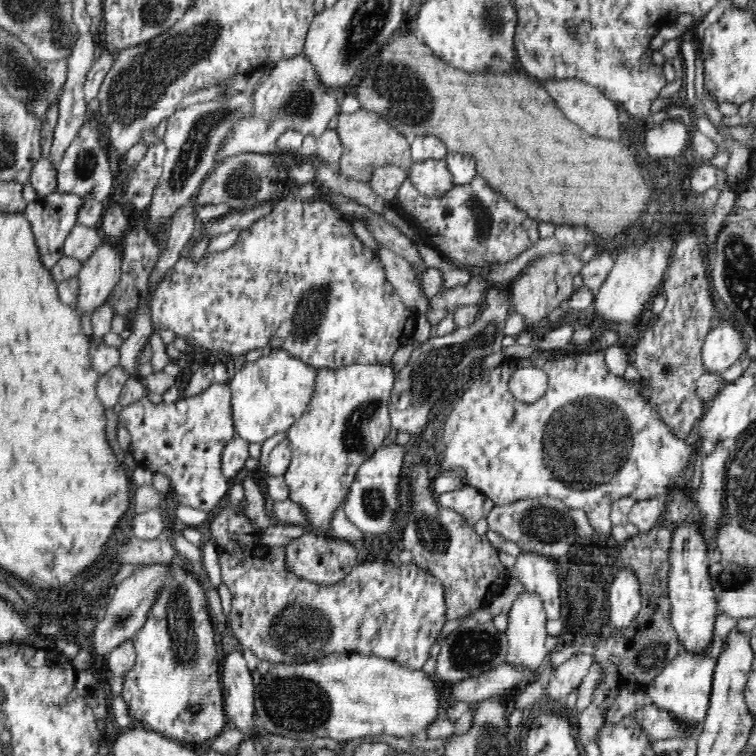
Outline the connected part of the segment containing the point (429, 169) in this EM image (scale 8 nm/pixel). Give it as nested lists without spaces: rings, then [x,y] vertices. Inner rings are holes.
[[[444,159],[412,160],[409,180],[424,195],[442,196],[454,188],[452,173]]]

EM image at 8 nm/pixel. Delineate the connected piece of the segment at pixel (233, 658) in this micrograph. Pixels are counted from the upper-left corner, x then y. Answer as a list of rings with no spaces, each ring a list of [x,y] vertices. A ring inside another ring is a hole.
[[[232,650],[230,656],[222,662],[221,685],[225,700],[225,714],[234,721],[246,734],[252,732],[253,700],[255,686],[252,683],[252,672],[244,660],[243,650]]]

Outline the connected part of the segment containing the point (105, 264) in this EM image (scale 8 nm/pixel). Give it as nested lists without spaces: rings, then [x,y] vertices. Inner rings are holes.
[[[100,244],[94,254],[83,262],[80,272],[77,274],[77,299],[75,306],[82,308],[81,312],[91,314],[98,311],[112,294],[113,288],[118,284],[121,277],[122,248],[111,246],[111,244]]]

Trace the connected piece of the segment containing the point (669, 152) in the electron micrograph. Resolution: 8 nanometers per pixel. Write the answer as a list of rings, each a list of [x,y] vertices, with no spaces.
[[[668,118],[646,132],[646,150],[652,158],[682,158],[687,154],[687,127],[681,120]]]

